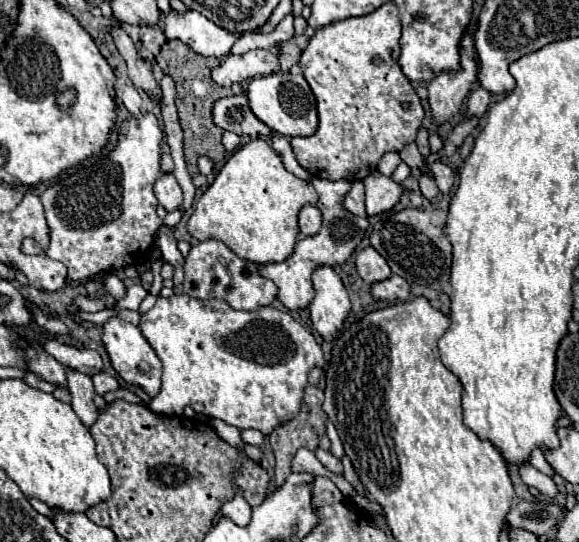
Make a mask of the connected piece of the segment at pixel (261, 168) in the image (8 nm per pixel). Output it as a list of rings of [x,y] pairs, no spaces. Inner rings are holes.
[[[258,138],[238,148],[228,158],[216,180],[194,204],[186,228],[194,240],[220,240],[248,262],[260,266],[284,262],[294,252],[296,236],[300,232],[298,212],[306,202],[318,202],[318,192],[312,182],[290,174],[268,142]]]

